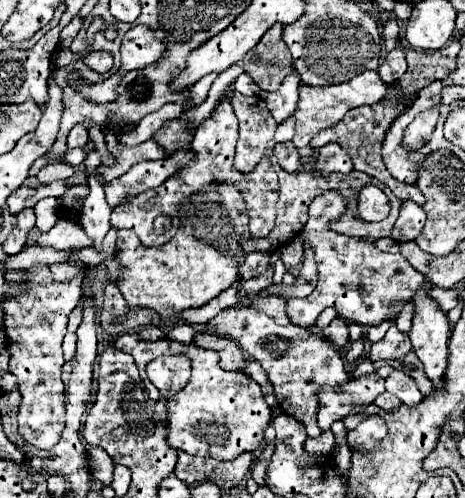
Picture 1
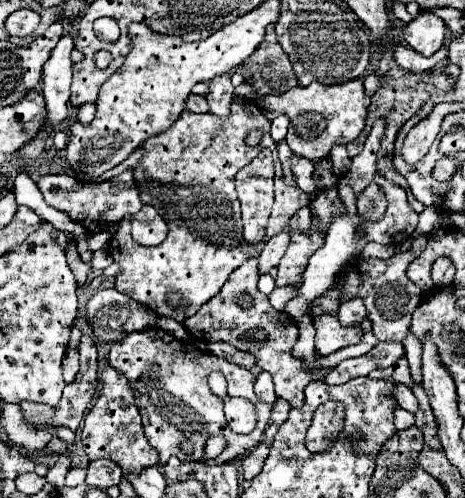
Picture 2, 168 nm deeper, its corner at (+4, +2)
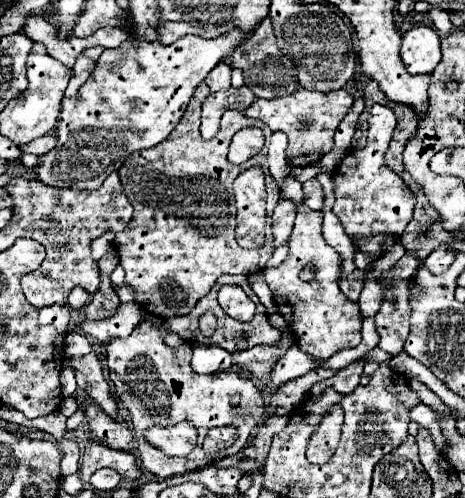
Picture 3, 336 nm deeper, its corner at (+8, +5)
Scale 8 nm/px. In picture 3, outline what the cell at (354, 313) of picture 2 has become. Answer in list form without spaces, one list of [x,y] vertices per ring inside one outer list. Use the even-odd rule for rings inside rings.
[[[354,269],[350,275],[342,277],[340,283],[340,291],[350,299],[350,301],[358,301],[358,295],[362,291],[362,281],[364,281],[364,271]]]

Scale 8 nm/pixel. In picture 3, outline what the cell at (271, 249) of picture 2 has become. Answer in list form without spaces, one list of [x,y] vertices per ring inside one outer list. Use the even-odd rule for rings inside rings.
[[[282,197],[276,205],[276,211],[274,211],[274,223],[272,223],[272,231],[274,231],[274,245],[280,247],[282,243],[288,241],[290,233],[292,233],[292,227],[294,227],[294,217],[296,217],[296,205]]]

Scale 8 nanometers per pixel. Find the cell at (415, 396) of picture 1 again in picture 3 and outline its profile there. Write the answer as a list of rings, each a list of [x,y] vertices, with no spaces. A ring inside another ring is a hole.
[[[420,403],[410,411],[410,417],[412,417],[412,421],[416,421],[418,425],[422,425],[424,429],[430,431],[436,449],[444,455],[448,451],[448,441],[444,441],[444,435],[442,435],[442,429],[440,429],[440,421],[436,419],[436,413],[430,407],[426,407],[424,403]]]

